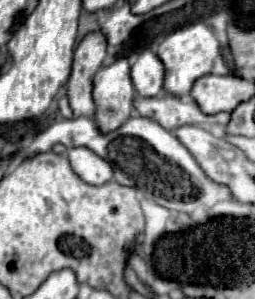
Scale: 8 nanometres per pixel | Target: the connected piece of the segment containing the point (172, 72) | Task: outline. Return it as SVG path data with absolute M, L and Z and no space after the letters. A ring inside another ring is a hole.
M202 21L186 25L166 35L158 47L158 59L164 63L164 93L176 97L188 95L196 79L212 73L212 65L218 55L220 55L220 41L214 37L214 31Z

